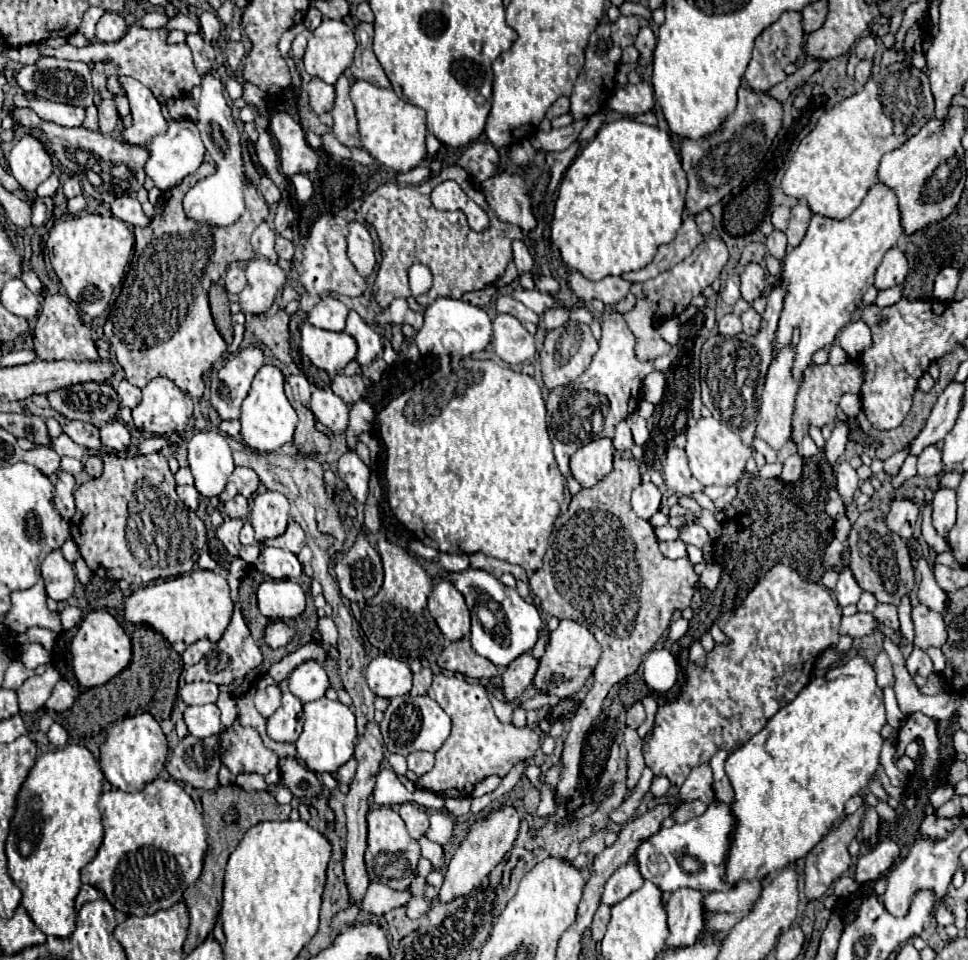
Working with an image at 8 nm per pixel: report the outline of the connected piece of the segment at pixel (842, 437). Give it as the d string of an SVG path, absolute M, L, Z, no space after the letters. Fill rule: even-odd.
M838 420L832 428L832 434L830 438L826 440L826 448L824 448L824 454L830 462L830 466L836 466L836 462L840 460L840 456L844 454L844 448L846 448L846 442L848 442L848 422L846 420Z

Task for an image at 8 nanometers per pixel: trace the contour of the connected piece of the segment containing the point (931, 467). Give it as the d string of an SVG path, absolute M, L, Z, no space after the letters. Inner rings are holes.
M926 446L918 456L918 474L922 478L934 478L942 472L942 454L936 446Z

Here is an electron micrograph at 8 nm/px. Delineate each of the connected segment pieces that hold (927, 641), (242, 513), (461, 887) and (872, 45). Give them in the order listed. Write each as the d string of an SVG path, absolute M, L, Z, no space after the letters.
M918 604L912 608L912 622L914 622L914 646L926 650L931 646L940 648L946 642L948 636L942 614L932 612L926 606Z
M236 496L236 498L232 498L232 500L228 500L226 504L224 504L224 512L226 512L226 516L230 516L230 518L240 518L240 520L244 520L244 518L248 518L248 500L244 498L244 496Z
M504 806L492 812L482 822L476 822L446 868L444 882L438 894L438 902L446 904L452 898L464 896L472 892L476 886L480 886L480 882L494 870L494 866L502 860L502 856L512 848L512 842L516 840L516 834L518 834L518 826L520 826L520 816L514 806Z
M872 36L862 38L856 44L856 54L858 54L858 58L874 58L874 54L876 54L876 42L874 42L874 38Z

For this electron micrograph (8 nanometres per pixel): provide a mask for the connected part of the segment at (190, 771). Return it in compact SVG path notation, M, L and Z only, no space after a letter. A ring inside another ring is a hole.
M186 736L178 742L166 762L166 770L174 780L208 790L218 788L220 766L222 764L218 754L218 736Z

